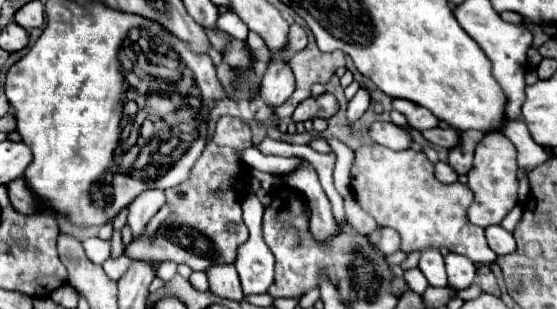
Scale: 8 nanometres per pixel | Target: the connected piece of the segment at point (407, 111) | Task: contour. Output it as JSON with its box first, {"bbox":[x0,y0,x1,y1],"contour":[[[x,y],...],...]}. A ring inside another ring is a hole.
{"bbox":[392,99,438,131],"contour":[[[394,99],[392,101],[392,107],[396,111],[400,111],[402,115],[406,115],[410,127],[422,131],[422,129],[432,129],[432,127],[438,127],[438,119],[436,115],[432,115],[432,111],[428,111],[426,107],[420,107],[408,99]]]}

